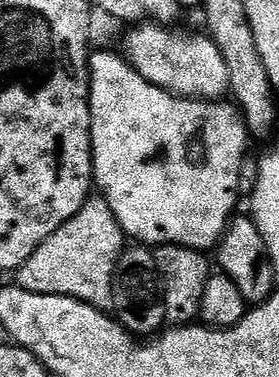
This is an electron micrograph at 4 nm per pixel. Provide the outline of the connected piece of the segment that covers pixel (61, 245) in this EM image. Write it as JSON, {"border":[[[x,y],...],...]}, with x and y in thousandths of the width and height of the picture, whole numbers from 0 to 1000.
{"border":[[[326,517],[229,592],[229,602],[204,607],[57,719],[61,764],[115,772],[143,782],[229,782],[276,798],[380,825],[405,812],[401,751],[416,698],[430,676],[455,658],[459,631],[441,618],[416,570],[401,570],[401,549],[358,517]]]}

